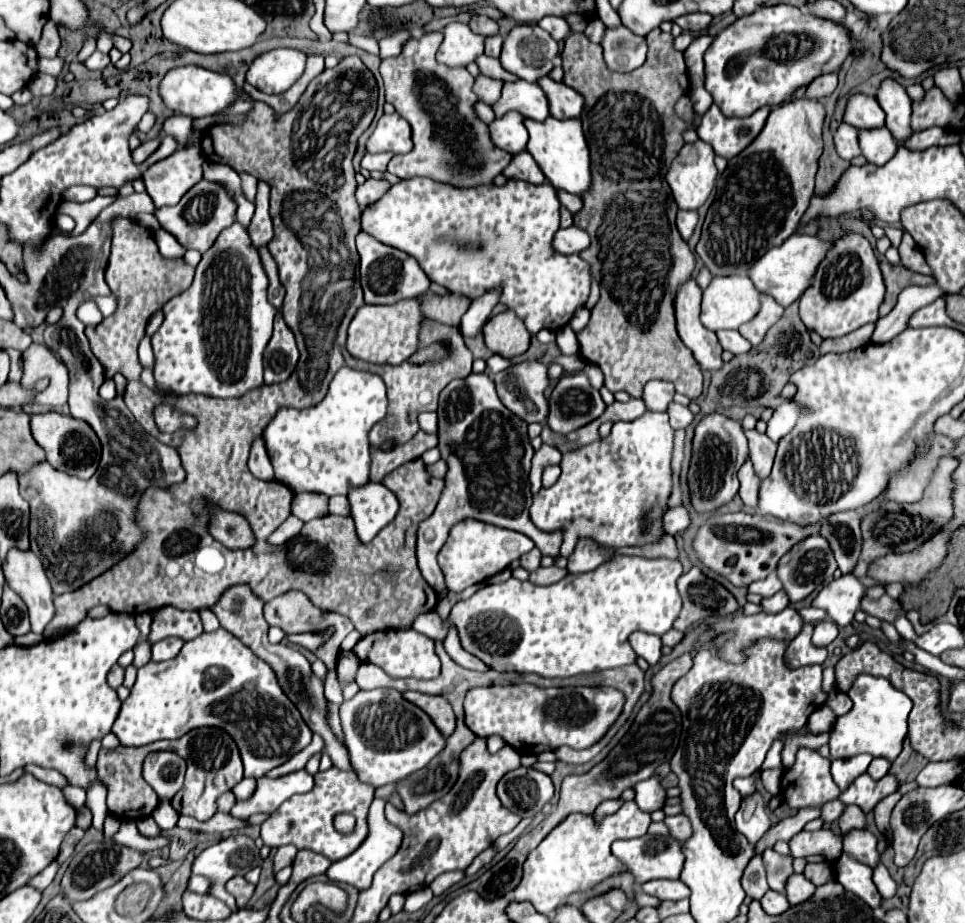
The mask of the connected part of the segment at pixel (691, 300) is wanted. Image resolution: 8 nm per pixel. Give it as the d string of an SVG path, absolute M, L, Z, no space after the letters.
M689 279L675 293L677 333L681 341L693 351L699 365L707 371L713 371L723 365L721 359L723 349L717 341L717 335L707 327L703 327L703 323L699 321L699 305L701 305L701 289L693 279Z

